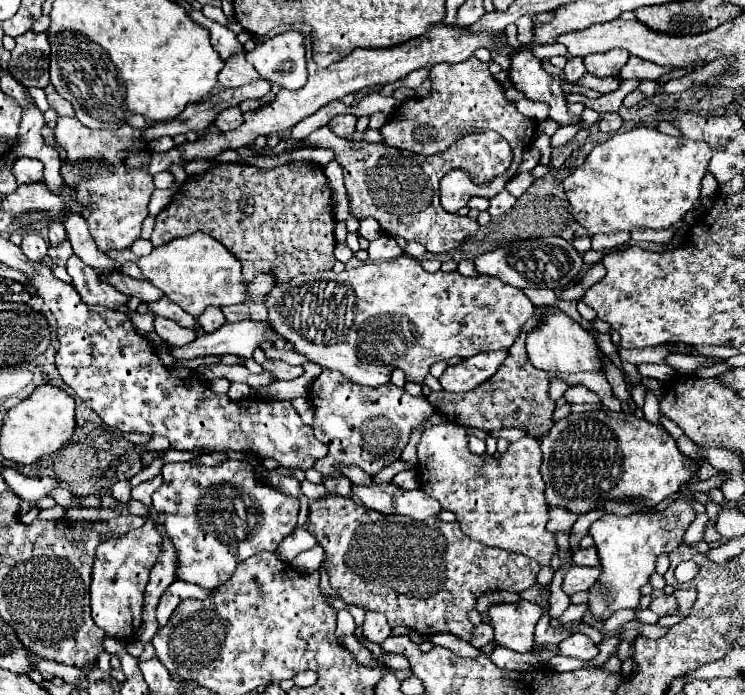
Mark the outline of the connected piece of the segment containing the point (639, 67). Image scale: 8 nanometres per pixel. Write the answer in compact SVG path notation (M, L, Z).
M630 56L628 62L624 64L624 68L620 70L620 78L644 78L644 80L658 80L664 74L668 74L666 68L656 66L652 62L640 60L636 56Z

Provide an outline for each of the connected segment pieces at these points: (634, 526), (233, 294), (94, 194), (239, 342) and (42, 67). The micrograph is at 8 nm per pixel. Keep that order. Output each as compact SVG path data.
M722 472L720 476L714 476L706 482L694 482L686 492L684 500L674 500L672 506L666 512L656 514L630 514L630 516L616 516L616 514L604 514L600 520L596 520L590 526L590 536L594 538L602 574L600 582L596 582L588 590L588 610L594 618L600 622L606 622L616 610L620 608L638 608L640 600L640 588L647 584L650 576L654 574L654 564L658 554L672 552L680 542L684 532L688 530L690 522L694 520L696 512L692 510L690 502L694 500L690 496L692 490L708 492L712 488L722 486L728 480L728 474Z
M204 232L176 238L160 248L154 248L152 254L138 258L136 264L156 288L192 316L200 316L208 306L224 308L240 304L248 296L242 278L242 262L234 258L226 246Z
M58 116L54 128L54 140L66 150L66 162L60 168L64 184L74 190L76 202L84 206L82 216L88 222L90 234L100 252L130 248L142 230L142 222L148 216L147 207L154 192L152 174L146 168L128 170L124 160L130 150L144 150L140 130L124 124L118 130L90 130L76 118Z
M236 322L236 324L224 324L220 330L212 334L202 334L198 336L192 344L182 346L182 348L172 348L170 354L178 362L194 360L198 356L208 356L208 354L236 354L246 360L252 358L256 346L268 338L274 342L278 336L276 332L268 330L268 322Z
M28 30L16 38L8 70L18 82L22 82L22 86L46 88L50 84L48 64L50 64L50 42L46 32Z

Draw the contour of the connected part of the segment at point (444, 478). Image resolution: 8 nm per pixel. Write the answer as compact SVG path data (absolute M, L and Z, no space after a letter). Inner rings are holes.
M458 424L432 426L422 434L418 444L423 490L440 502L442 510L456 514L456 522L466 536L486 546L524 554L540 566L548 566L556 552L556 542L552 532L546 530L550 516L544 502L540 462L540 442L528 436L512 442L502 460L488 454L472 454L466 428Z

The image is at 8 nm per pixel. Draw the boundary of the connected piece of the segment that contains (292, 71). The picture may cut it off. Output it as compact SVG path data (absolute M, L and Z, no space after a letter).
M286 32L262 44L256 44L246 60L256 72L286 90L300 90L306 80L306 58L304 58L304 36L300 32Z

